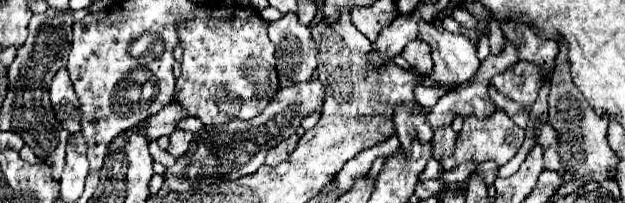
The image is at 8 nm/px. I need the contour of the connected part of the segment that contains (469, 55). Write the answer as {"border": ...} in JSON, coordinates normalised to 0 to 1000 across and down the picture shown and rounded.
{"border":[[[674,113],[670,192],[686,212],[693,241],[693,409],[699,399],[709,419],[738,429],[763,360],[770,300],[763,281],[760,222],[747,182],[690,133],[690,113]]]}

